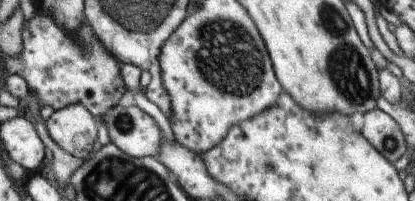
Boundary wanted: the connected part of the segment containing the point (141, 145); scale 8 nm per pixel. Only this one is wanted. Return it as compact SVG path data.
M135 104L115 105L104 115L110 140L133 157L158 157L163 133L149 115Z

